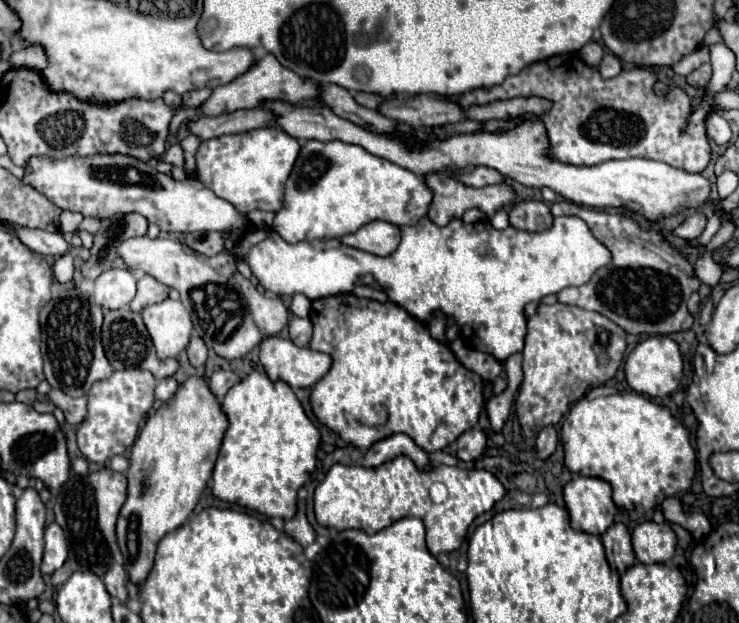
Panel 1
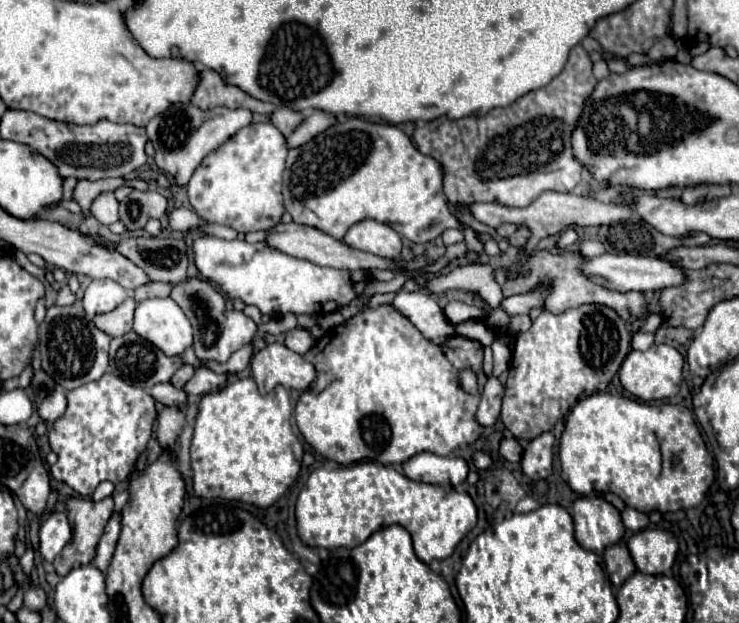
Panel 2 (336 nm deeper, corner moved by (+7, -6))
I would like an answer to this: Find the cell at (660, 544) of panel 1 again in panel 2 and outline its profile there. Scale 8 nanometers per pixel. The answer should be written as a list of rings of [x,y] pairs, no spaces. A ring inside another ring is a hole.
[[[645,528],[628,540],[628,550],[640,572],[658,576],[672,568],[678,552],[678,542],[670,532]]]

